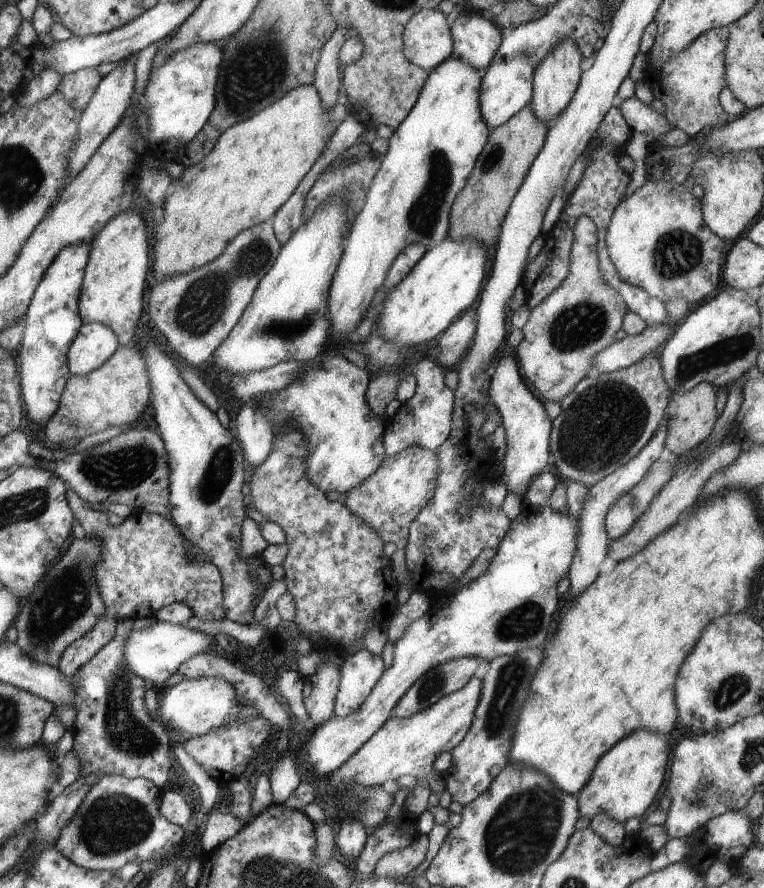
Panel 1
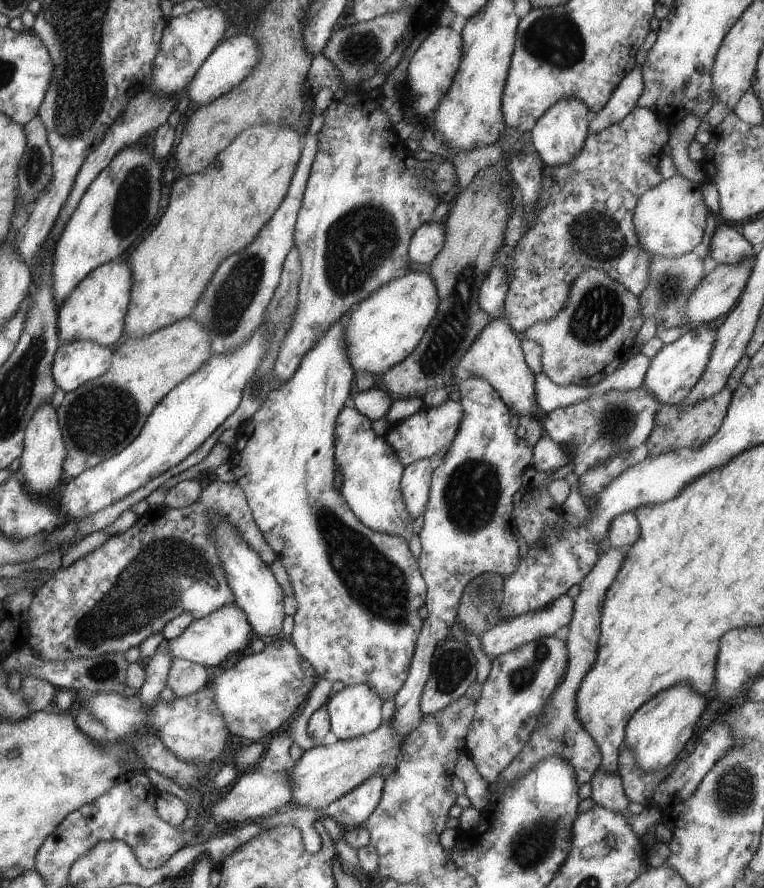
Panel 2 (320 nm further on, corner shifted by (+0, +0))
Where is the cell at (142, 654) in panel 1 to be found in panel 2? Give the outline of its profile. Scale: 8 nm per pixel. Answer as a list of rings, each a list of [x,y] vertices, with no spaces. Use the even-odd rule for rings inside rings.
[[[229,604],[204,618],[193,619],[178,638],[169,642],[169,651],[173,658],[188,659],[206,668],[214,668],[220,666],[228,656],[244,650],[253,638],[254,633],[246,613],[238,605]]]

